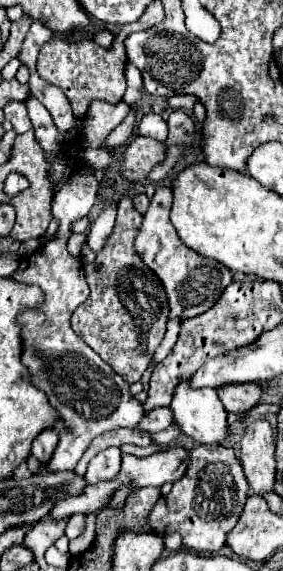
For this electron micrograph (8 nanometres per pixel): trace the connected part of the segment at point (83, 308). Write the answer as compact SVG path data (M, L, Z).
M99 184L97 194L105 204L115 204L119 214L109 242L97 254L95 262L85 266L91 296L73 312L71 328L105 362L111 362L113 370L117 370L129 384L133 384L141 380L157 346L163 340L165 324L169 320L169 302L161 280L143 264L133 246L141 230L143 214L135 210L127 194L119 194L109 184Z

